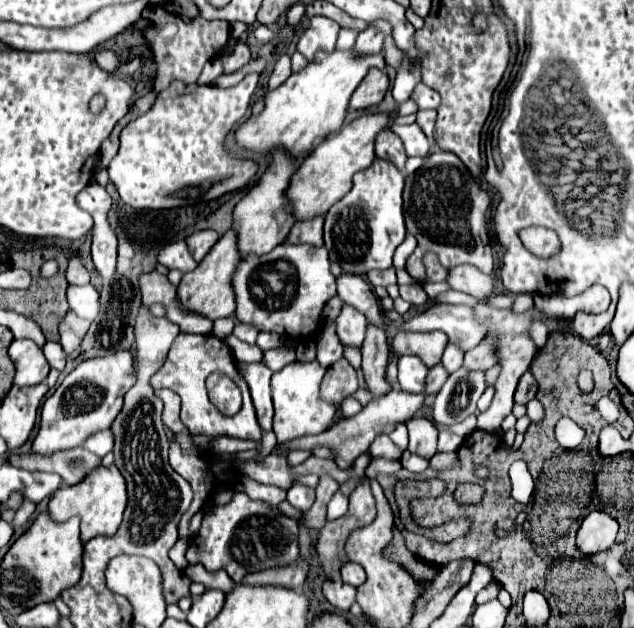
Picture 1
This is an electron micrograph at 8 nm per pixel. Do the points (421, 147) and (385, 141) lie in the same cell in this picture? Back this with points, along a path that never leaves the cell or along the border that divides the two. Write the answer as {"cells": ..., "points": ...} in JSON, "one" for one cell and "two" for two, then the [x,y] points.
{"cells":"two","points":[[390,129],[392,132],[395,132],[402,139],[406,154],[409,157]]}

